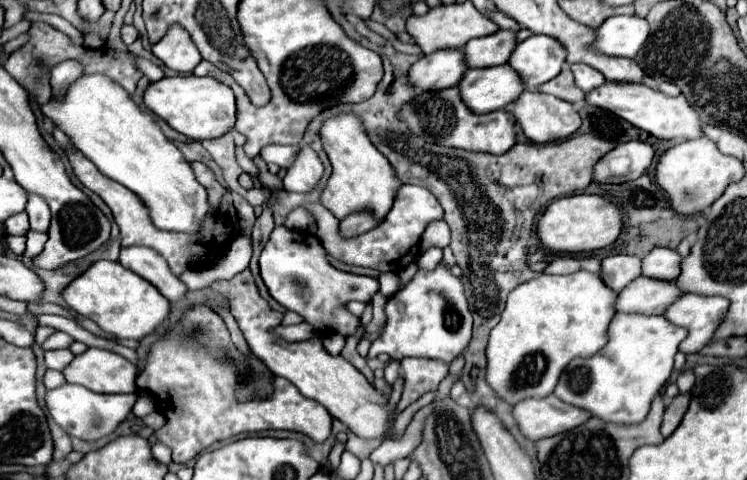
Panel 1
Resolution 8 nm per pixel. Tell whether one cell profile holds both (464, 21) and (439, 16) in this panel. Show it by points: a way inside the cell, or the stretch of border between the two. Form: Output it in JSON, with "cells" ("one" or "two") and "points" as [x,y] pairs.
{"cells":"one","points":[[450,27]]}

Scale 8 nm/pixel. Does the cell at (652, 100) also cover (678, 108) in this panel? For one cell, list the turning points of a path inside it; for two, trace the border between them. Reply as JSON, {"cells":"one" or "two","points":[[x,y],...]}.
{"cells":"one","points":[[666,104]]}

